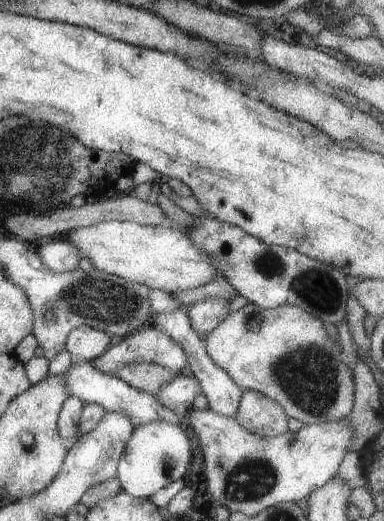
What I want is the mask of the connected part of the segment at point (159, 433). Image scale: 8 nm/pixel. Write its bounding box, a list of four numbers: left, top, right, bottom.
[116,420,195,498]

